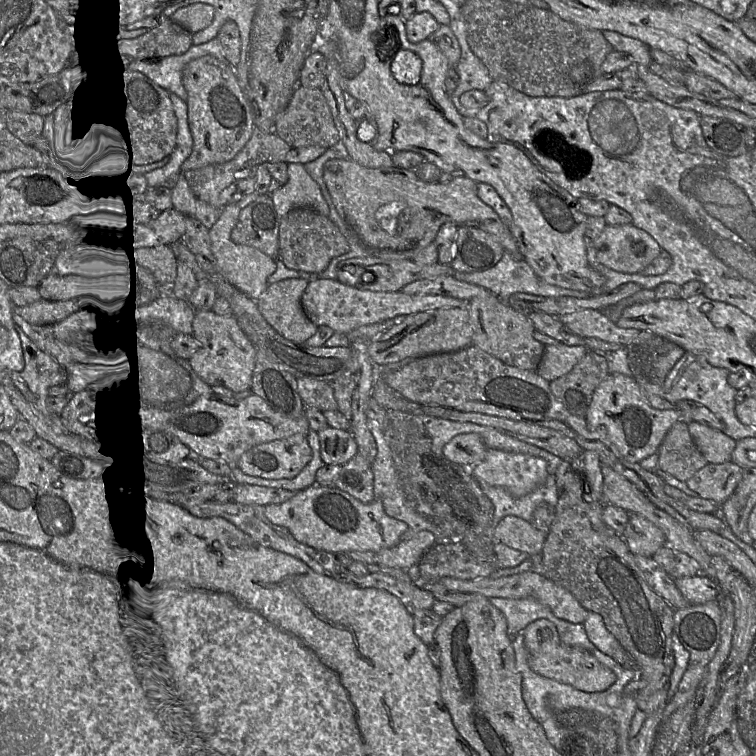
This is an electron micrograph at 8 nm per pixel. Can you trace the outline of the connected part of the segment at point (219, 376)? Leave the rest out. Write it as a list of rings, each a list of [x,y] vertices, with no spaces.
[[[198,310],[192,328],[192,336],[199,342],[197,351],[188,360],[194,372],[210,386],[222,385],[234,392],[250,390],[257,348],[240,329],[234,316]]]

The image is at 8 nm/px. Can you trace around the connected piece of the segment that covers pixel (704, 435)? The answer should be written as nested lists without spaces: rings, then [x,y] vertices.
[[[696,421],[688,422],[688,430],[708,463],[721,464],[731,461],[736,441],[720,430]]]

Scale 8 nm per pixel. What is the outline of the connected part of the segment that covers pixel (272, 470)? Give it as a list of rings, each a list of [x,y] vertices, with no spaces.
[[[295,434],[286,439],[265,442],[250,448],[235,465],[251,476],[291,479],[306,467],[312,456],[307,436]]]

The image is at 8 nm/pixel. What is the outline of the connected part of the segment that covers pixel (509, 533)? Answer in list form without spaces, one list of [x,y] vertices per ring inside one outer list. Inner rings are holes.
[[[505,516],[495,526],[493,537],[510,548],[535,555],[542,552],[547,533],[517,516]]]

